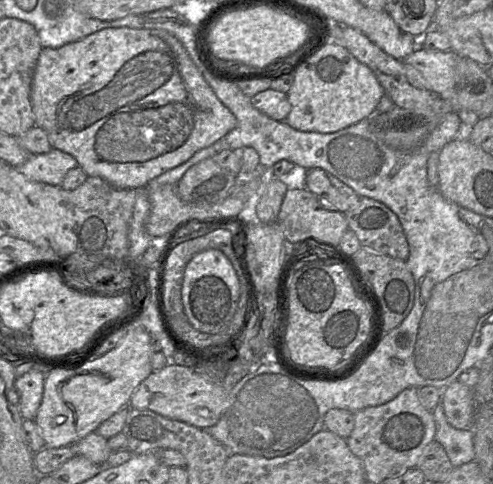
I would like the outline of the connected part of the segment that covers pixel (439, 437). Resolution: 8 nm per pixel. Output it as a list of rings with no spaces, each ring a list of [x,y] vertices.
[[[441,401],[432,414],[436,425],[434,439],[444,447],[453,467],[474,461],[474,430],[459,430],[452,427],[447,422]]]

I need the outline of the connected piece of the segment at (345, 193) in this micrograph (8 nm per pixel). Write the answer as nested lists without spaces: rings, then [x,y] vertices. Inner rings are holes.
[[[320,168],[307,169],[306,189],[330,211],[345,213],[360,201],[360,196],[352,188]]]

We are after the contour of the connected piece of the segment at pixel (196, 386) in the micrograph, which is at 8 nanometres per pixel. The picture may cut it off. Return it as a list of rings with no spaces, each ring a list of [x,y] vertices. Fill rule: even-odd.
[[[169,362],[159,371],[152,371],[152,373],[140,383],[130,398],[129,407],[148,409],[164,417],[204,429],[215,425],[219,421],[226,407],[226,398],[227,391],[223,387],[205,379],[193,368],[174,365]]]

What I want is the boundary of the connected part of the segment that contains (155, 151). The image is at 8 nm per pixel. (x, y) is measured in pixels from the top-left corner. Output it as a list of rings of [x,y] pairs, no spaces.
[[[106,27],[60,47],[42,47],[32,78],[31,105],[35,125],[46,131],[52,148],[72,155],[88,176],[101,177],[118,189],[145,187],[155,177],[185,163],[197,151],[223,138],[237,125],[234,114],[218,99],[182,43],[163,29]]]

